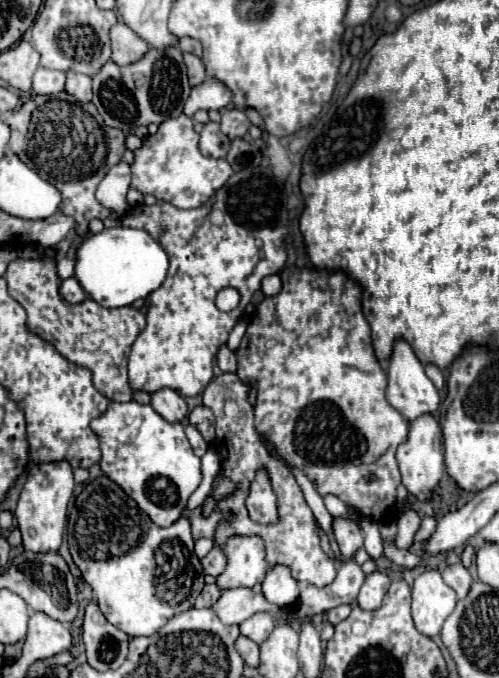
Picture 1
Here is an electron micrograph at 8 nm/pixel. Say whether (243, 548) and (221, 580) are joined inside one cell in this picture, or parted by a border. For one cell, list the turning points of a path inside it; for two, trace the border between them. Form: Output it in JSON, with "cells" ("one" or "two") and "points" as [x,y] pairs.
{"cells":"one","points":[[223,578]]}

